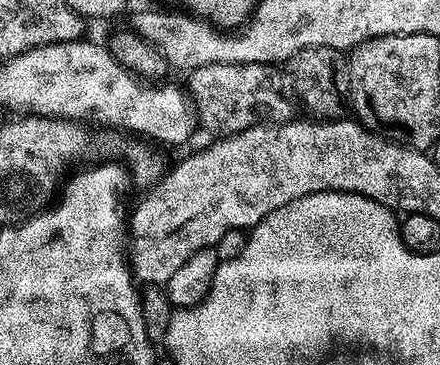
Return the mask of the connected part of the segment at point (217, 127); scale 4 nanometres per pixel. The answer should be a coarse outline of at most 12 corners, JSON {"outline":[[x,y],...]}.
{"outline":[[274,64],[189,71],[196,118],[214,136],[295,121]]}

